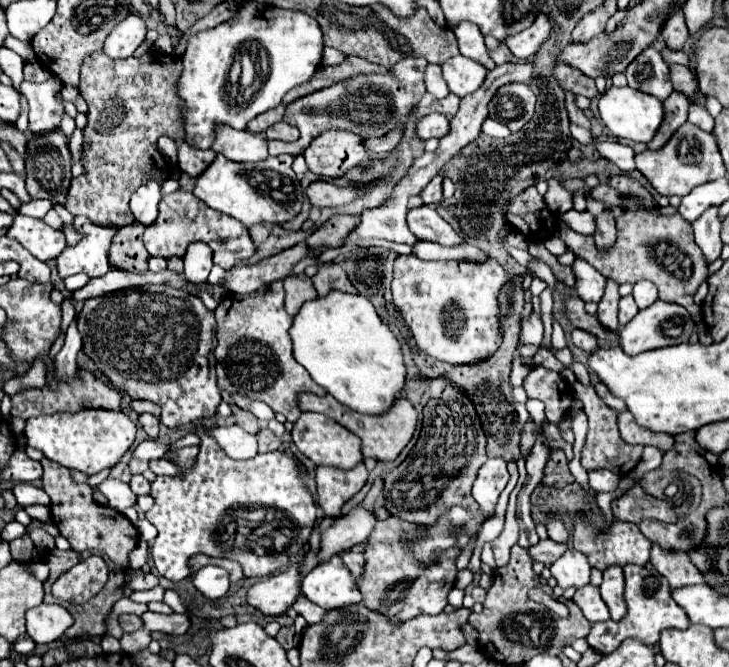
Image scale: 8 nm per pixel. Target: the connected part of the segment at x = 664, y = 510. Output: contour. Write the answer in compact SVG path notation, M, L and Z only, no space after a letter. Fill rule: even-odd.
M639 483L633 485L631 491L627 491L623 497L613 501L613 515L617 521L635 523L639 525L643 519L657 519L665 523L677 521L673 507L669 501L659 501L655 497L649 497Z

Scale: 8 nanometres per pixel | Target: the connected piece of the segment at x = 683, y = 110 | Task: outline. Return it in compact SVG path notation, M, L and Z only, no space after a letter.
M675 91L669 99L663 101L663 105L665 105L665 121L661 123L657 137L653 137L653 141L647 143L647 149L661 149L671 139L671 135L687 121L689 101L685 95Z

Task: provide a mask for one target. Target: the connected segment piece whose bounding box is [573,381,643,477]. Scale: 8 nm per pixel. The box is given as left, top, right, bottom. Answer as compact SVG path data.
M579 381L573 385L575 397L583 403L583 409L589 417L589 431L587 431L587 439L585 445L581 449L581 465L591 471L591 469L609 469L613 473L617 473L619 477L629 475L635 465L641 459L643 447L639 445L629 445L619 437L619 429L617 429L617 411L613 411L611 407L607 407L595 393L595 389L591 385L581 385Z

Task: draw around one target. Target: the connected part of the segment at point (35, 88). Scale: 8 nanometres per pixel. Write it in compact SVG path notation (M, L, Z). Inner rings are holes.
M53 75L45 83L23 81L19 85L19 93L29 104L28 130L31 135L47 135L61 127L64 107L55 99L57 89L61 89L61 81Z

